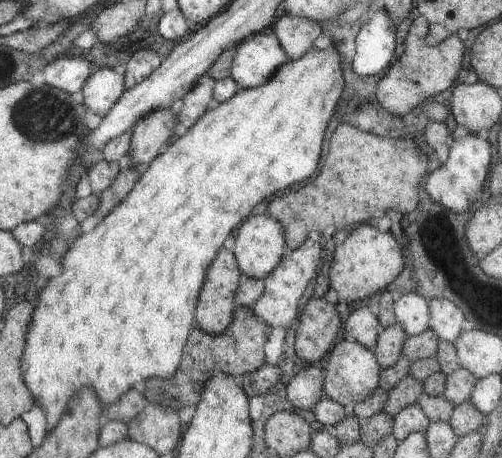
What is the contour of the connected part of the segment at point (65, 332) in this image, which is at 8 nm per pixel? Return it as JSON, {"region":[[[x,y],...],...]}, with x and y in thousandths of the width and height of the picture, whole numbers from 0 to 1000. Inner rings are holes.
{"region":[[[665,96],[645,103],[641,111],[629,111],[629,105],[624,103],[594,129],[570,131],[570,138],[558,142],[550,159],[526,186],[482,194],[466,212],[458,212],[454,221],[436,225],[432,231],[418,231],[406,242],[382,269],[375,286],[329,317],[327,325],[291,365],[291,373],[275,384],[271,400],[251,421],[247,434],[219,465],[213,465],[185,500],[179,500],[173,509],[163,509],[145,526],[124,559],[124,592],[98,609],[76,640],[76,662],[68,668],[72,675],[64,681],[60,710],[56,710],[48,740],[48,762],[44,762],[40,779],[38,808],[44,836],[64,865],[68,884],[76,884],[88,897],[92,948],[100,937],[108,937],[108,928],[124,910],[139,869],[167,843],[179,841],[195,880],[205,889],[231,880],[255,849],[263,849],[263,841],[273,832],[283,832],[295,823],[341,825],[351,814],[359,788],[365,786],[365,755],[373,749],[373,736],[380,723],[378,714],[392,714],[386,705],[386,670],[390,670],[392,644],[406,614],[406,598],[414,579],[418,579],[418,570],[422,570],[422,561],[426,561],[426,552],[430,552],[430,544],[486,483],[486,474],[498,465],[498,456],[510,443],[518,443],[534,426],[548,426],[554,417],[566,417],[566,408],[570,413],[586,408],[586,400],[594,402],[625,382],[625,373],[633,365],[637,330],[641,330],[637,321],[641,321],[645,286],[649,286],[649,273],[653,273],[665,247],[681,192],[683,159],[677,120]]]}

